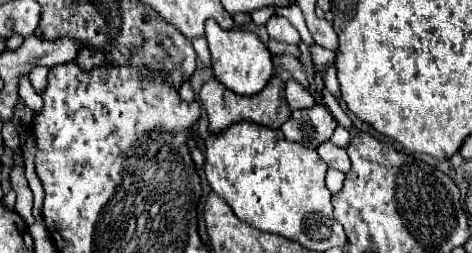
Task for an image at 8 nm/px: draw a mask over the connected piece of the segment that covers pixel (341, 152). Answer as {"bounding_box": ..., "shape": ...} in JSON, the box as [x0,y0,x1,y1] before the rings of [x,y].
{"bounding_box":[317,141,351,173],"shape":[[[331,141],[321,143],[321,147],[317,147],[317,153],[319,153],[321,159],[323,159],[329,167],[333,167],[333,169],[339,169],[339,171],[343,171],[343,173],[347,173],[347,171],[351,169],[351,161],[349,161],[345,149],[335,147]]]}

